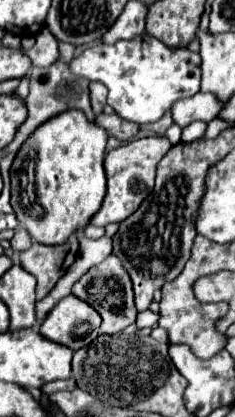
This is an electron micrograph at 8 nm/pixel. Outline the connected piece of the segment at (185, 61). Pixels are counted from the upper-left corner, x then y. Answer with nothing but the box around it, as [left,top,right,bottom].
[68,37,200,123]

